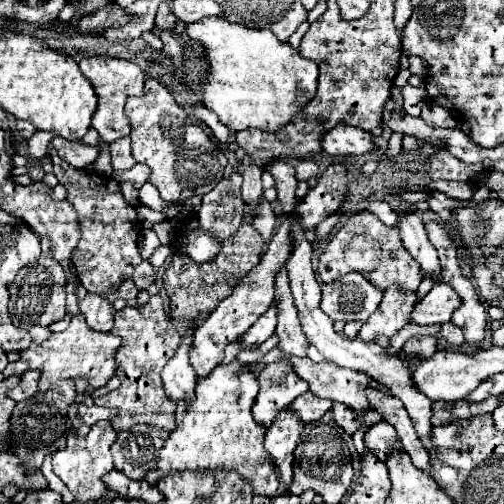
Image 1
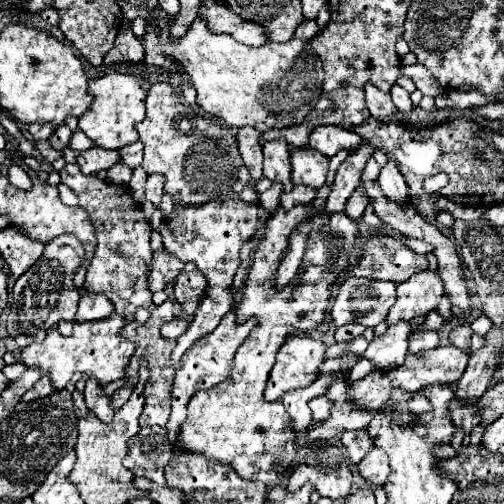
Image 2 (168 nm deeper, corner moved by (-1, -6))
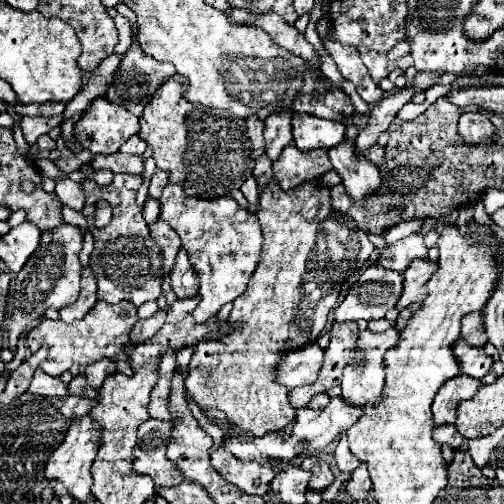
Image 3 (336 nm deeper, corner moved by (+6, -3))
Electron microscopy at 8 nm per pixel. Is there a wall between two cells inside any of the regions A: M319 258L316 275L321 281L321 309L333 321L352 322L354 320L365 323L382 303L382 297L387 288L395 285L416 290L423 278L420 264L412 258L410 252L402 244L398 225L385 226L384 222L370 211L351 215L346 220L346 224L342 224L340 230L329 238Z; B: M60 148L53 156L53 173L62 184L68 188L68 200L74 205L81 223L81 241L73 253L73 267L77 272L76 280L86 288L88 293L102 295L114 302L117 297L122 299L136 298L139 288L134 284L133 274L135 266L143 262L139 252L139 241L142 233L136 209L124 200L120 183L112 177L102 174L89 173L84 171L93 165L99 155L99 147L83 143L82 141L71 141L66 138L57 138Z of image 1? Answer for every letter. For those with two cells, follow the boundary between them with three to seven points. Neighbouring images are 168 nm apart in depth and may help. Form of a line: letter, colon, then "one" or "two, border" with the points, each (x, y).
A: two, border (321, 283), (328, 283), (350, 271), (359, 271), (383, 291)
B: two, border (55, 155), (75, 168), (83, 170)

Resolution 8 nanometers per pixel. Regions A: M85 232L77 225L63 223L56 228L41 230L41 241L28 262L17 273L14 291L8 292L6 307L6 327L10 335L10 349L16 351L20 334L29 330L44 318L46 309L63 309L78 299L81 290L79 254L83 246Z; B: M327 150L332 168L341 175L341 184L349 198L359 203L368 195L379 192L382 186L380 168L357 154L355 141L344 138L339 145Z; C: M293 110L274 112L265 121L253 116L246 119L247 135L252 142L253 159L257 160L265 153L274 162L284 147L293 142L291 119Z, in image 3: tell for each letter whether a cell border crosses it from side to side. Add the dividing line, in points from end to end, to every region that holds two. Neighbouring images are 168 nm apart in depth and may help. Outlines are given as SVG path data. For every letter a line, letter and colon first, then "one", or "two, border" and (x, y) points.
A: one
B: one
C: two, border (264, 121), (263, 137), (265, 152)

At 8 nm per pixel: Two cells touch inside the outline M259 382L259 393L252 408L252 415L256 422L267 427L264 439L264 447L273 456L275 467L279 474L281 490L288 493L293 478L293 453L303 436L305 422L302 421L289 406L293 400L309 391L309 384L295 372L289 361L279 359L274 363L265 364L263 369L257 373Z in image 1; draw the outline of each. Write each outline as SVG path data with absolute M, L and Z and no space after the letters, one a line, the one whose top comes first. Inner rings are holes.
M279 359L265 364L257 373L259 393L252 408L256 422L270 427L282 407L309 391L309 384L295 372L289 361Z
M286 405L274 417L271 426L267 427L264 447L273 456L279 474L281 490L288 493L293 478L293 453L303 436L305 422L292 407Z

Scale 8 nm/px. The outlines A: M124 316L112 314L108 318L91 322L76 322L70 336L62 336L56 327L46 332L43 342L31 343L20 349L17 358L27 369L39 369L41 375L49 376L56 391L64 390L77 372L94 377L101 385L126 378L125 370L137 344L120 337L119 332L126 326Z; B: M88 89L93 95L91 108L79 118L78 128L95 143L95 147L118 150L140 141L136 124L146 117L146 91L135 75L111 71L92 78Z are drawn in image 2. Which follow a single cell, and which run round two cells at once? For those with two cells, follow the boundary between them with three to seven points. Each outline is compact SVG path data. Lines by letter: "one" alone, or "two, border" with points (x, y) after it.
A: one
B: one

